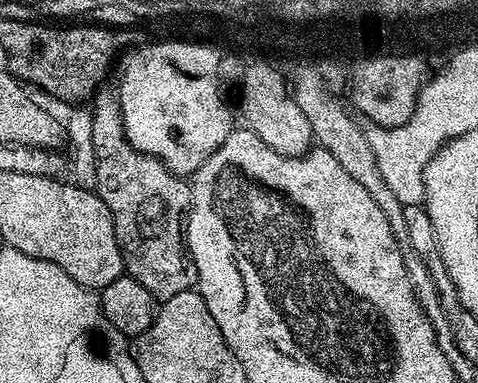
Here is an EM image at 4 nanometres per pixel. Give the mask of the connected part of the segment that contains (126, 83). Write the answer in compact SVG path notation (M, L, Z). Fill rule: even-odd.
M165 37L161 43L148 43L140 47L128 59L124 67L124 76L120 79L120 116L124 122L124 132L142 153L162 161L166 169L175 175L191 177L218 149L226 137L233 131L232 115L224 104L222 88L213 80L213 51L189 46L180 37Z

